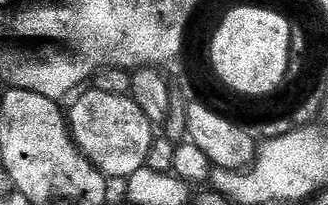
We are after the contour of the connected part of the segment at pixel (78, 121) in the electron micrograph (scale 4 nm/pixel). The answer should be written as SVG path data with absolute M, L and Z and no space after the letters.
M91 87L85 88L84 91L85 93L73 103L72 110L67 110L66 116L68 128L72 130L72 138L76 140L78 148L88 156L88 160L109 179L126 179L139 168L147 166L150 161L148 156L152 153L154 122L142 115L142 107L138 107L138 103L128 95L110 95L106 91Z

